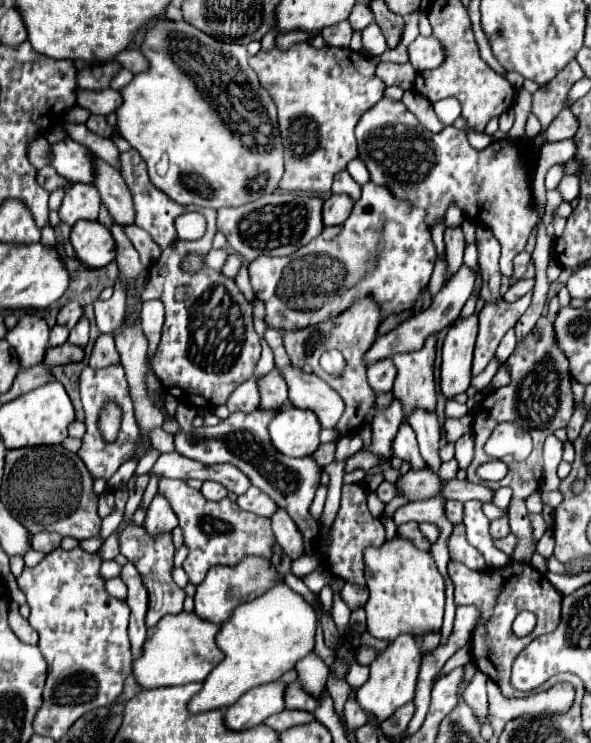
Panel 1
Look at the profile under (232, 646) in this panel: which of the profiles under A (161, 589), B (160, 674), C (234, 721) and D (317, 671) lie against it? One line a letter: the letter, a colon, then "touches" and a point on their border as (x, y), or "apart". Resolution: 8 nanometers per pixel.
A: apart
B: touches (221, 652)
C: touches (249, 690)
D: touches (302, 659)

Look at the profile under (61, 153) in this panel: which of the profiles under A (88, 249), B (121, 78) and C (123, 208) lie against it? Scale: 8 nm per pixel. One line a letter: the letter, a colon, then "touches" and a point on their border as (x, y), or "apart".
A: apart
B: apart
C: touches (94, 169)

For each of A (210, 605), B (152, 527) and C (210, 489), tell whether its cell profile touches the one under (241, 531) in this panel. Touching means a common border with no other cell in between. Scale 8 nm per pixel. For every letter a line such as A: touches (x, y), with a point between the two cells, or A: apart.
A: touches (232, 564)
B: touches (170, 507)
C: touches (210, 500)

